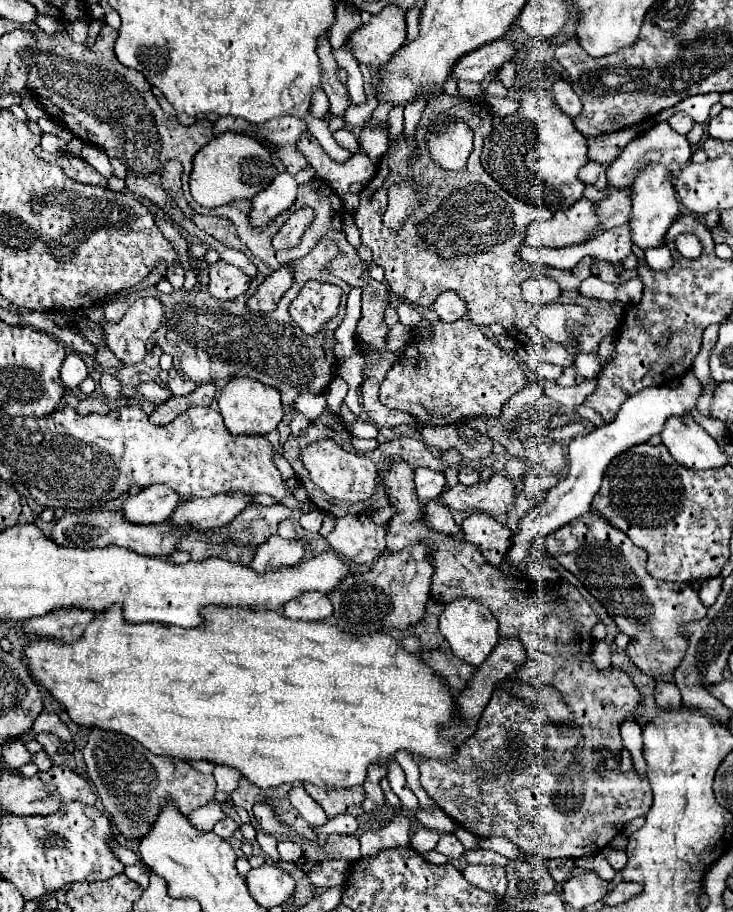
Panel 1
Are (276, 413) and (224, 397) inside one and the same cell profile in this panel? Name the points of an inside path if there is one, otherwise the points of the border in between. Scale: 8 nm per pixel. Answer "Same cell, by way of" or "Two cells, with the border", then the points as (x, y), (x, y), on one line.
Same cell, by way of (264, 404)

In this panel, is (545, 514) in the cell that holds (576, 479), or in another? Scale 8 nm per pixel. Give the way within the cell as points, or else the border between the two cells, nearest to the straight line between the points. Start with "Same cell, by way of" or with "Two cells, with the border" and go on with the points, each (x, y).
Same cell, by way of (544, 512)

